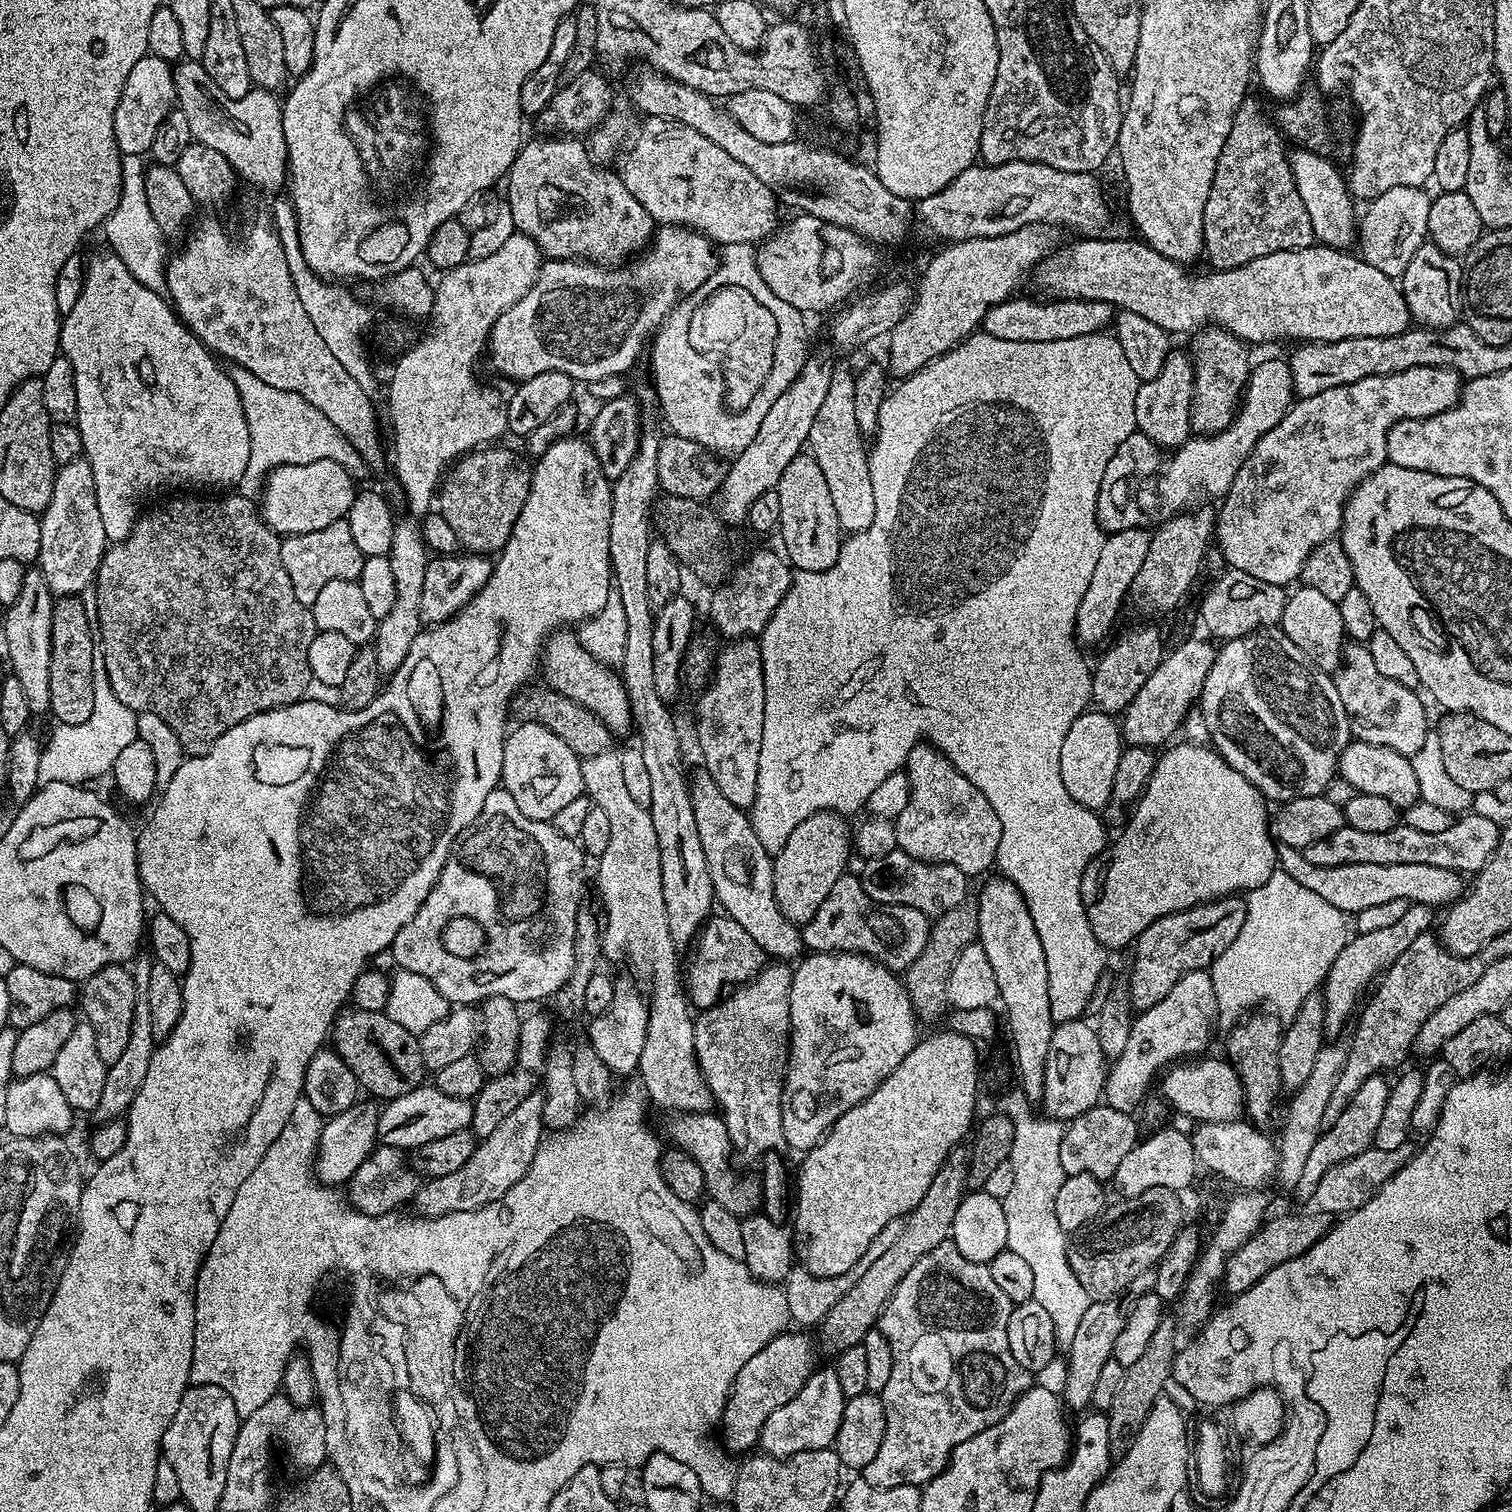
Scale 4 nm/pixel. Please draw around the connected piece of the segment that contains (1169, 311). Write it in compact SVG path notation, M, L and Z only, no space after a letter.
M1080 238L1077 244L1072 244L1069 248L1061 247L1052 253L1046 260L1041 260L1034 272L1036 284L1041 288L1041 293L1052 298L1063 298L1066 300L1097 300L1111 304L1113 309L1142 314L1142 318L1150 318L1156 326L1162 326L1162 330L1169 334L1175 332L1189 332L1195 334L1209 326L1224 328L1227 332L1233 332L1237 338L1244 341L1249 346L1255 344L1272 344L1275 340L1284 340L1289 336L1292 342L1319 342L1329 344L1335 340L1345 340L1346 338L1376 338L1378 336L1393 336L1408 331L1413 323L1410 310L1406 306L1406 298L1401 292L1399 283L1393 277L1382 274L1382 270L1374 270L1366 261L1357 258L1351 251L1330 248L1324 243L1315 243L1311 248L1302 250L1278 250L1274 254L1262 254L1262 258L1254 258L1254 262L1246 262L1242 266L1225 268L1223 270L1208 270L1205 276L1192 277L1187 267L1183 264L1176 264L1170 258L1158 254L1143 239L1136 240L1100 240L1104 238Z

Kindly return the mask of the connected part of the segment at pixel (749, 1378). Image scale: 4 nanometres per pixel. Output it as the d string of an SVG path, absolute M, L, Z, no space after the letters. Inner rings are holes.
M785 1330L779 1336L767 1342L750 1362L738 1370L732 1388L728 1391L728 1400L724 1403L724 1414L720 1418L719 1431L724 1431L722 1444L729 1453L744 1452L755 1449L760 1443L762 1426L766 1426L766 1418L778 1410L778 1406L786 1406L798 1390L812 1376L816 1364L816 1348L807 1336L807 1331ZM747 1448L752 1448L748 1449ZM732 1451L732 1452L731 1452Z

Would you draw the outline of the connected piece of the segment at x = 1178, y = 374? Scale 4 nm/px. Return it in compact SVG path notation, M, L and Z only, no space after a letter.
M1173 350L1168 353L1166 362L1158 378L1143 381L1134 398L1134 418L1136 431L1146 434L1162 450L1178 450L1193 435L1192 395L1194 394L1195 368L1187 351Z

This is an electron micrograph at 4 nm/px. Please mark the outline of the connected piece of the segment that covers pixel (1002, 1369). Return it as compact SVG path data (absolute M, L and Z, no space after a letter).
M950 1242L934 1246L934 1250L930 1250L930 1254L926 1254L926 1258L922 1258L922 1262L914 1262L910 1274L906 1274L906 1278L902 1278L902 1282L898 1282L894 1294L888 1299L888 1305L880 1312L878 1331L884 1335L890 1346L892 1365L890 1366L890 1378L878 1394L886 1418L886 1430L882 1434L882 1446L878 1446L878 1454L874 1454L874 1462L870 1462L862 1469L862 1479L865 1482L870 1486L882 1489L902 1486L903 1484L917 1486L927 1484L943 1468L948 1467L948 1460L952 1457L952 1451L955 1448L962 1446L962 1442L966 1442L966 1438L974 1438L974 1434L998 1423L1014 1406L1018 1397L1027 1388L1033 1387L1033 1373L1026 1371L1018 1362L1014 1362L1014 1354L1010 1354L1010 1346L1006 1338L1006 1326L1010 1322L1013 1307L1012 1300L1006 1298L1006 1294L1002 1294L1001 1288L994 1283L994 1277L990 1275L988 1266L978 1262L970 1262L970 1258L962 1258L958 1246L954 1246Z

